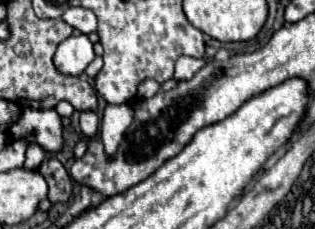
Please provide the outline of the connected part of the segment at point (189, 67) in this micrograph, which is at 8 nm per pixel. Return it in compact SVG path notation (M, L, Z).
M180 56L180 60L176 62L174 78L176 78L176 80L190 80L204 64L206 64L206 60L190 58L190 56Z

